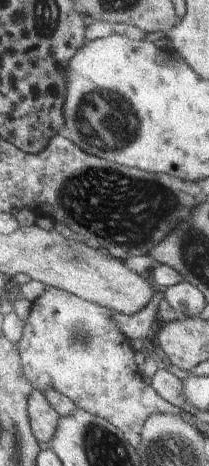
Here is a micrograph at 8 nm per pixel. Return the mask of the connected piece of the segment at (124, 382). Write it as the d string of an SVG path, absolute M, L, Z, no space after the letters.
M46 285L45 292L35 300L32 315L24 328L23 338L16 345L21 354L25 378L34 390L47 392L49 388L55 388L57 392L73 400L81 410L107 420L125 434L131 431L141 434L151 416L183 411L169 404L152 384L145 382L144 374L136 361L137 350L131 346L131 340L125 336L121 327L117 326L117 321L113 318L116 314L117 312L108 306L87 300L65 289Z

